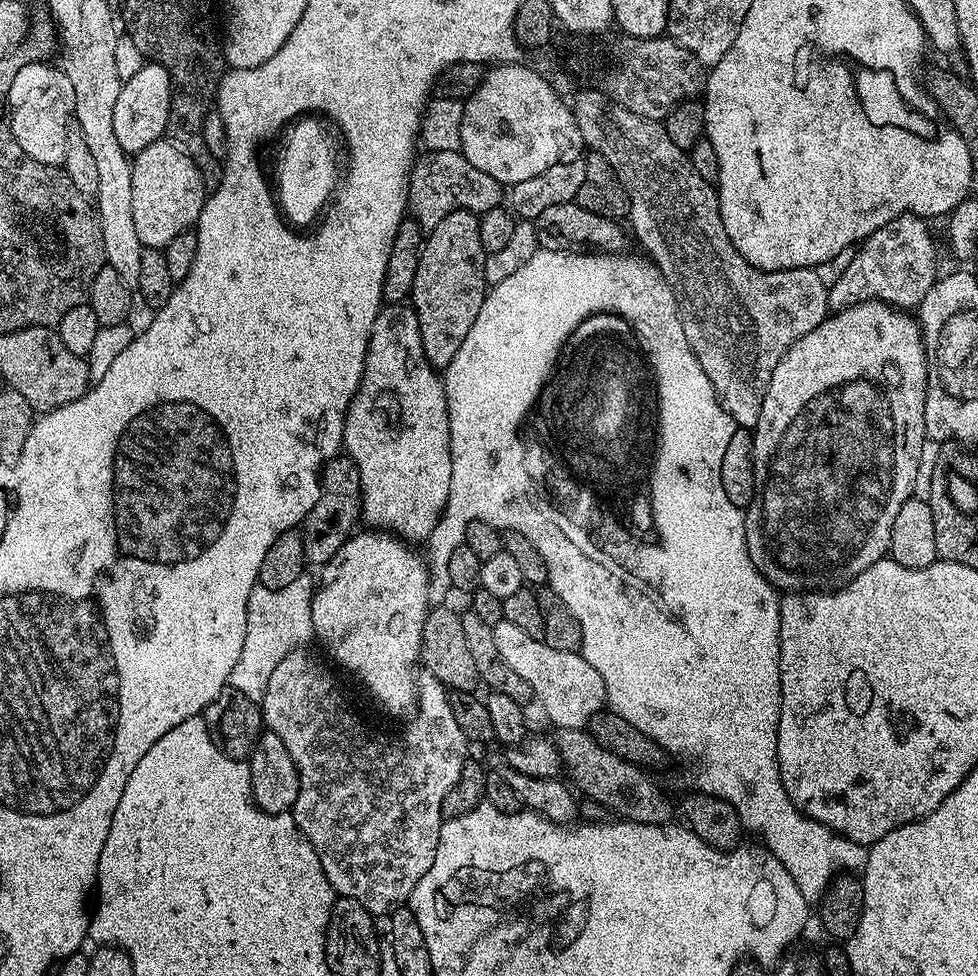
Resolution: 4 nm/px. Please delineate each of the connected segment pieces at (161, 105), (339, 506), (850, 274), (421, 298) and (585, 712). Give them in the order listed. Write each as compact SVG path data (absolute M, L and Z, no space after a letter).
M145 62L141 69L120 85L118 102L114 102L114 138L127 154L141 152L161 139L167 131L172 101L172 79L161 64Z
M347 454L335 456L322 469L322 491L314 510L305 518L302 525L304 537L304 559L309 565L323 566L338 554L348 537L357 531L362 516L362 486L358 478L358 466L352 464Z
M906 215L891 220L886 226L874 230L855 249L850 266L828 289L829 309L839 310L853 308L855 304L861 304L867 300L880 300L883 304L890 304L897 310L919 309L922 298L934 286L938 279L936 272L936 244L932 241L932 232L928 229L929 221L923 216Z
M454 210L442 218L427 233L420 249L418 274L414 278L410 306L416 312L418 326L422 330L422 350L426 350L426 358L430 366L443 370L454 362L454 354L462 346L466 334L470 334L470 326L474 326L474 318L478 318L478 310L482 310L486 285L484 282L485 250L480 237L480 216L470 210Z
M504 619L492 625L492 633L498 654L502 654L502 662L511 666L529 684L535 703L544 707L549 722L556 724L557 729L587 729L605 711L608 695L602 674L598 674L598 670L594 670L594 666L590 666L590 662L586 662L579 651L554 650L554 646L547 644L544 639L530 638L526 630Z

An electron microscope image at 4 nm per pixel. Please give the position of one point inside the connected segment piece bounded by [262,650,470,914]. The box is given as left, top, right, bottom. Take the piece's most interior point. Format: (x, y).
(370, 805)

